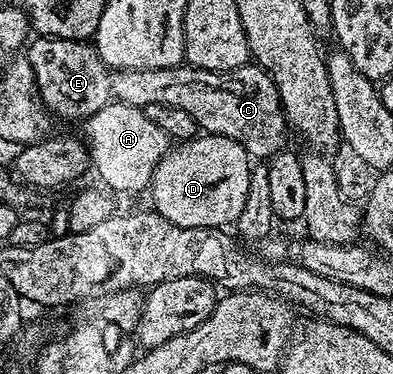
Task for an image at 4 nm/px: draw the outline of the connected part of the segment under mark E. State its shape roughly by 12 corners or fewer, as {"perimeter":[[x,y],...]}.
{"perimeter":[[37,36],[26,56],[45,109],[80,123],[108,104],[95,44]]}

